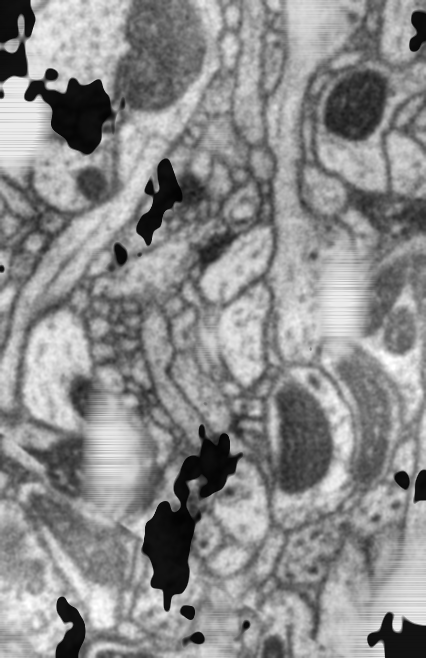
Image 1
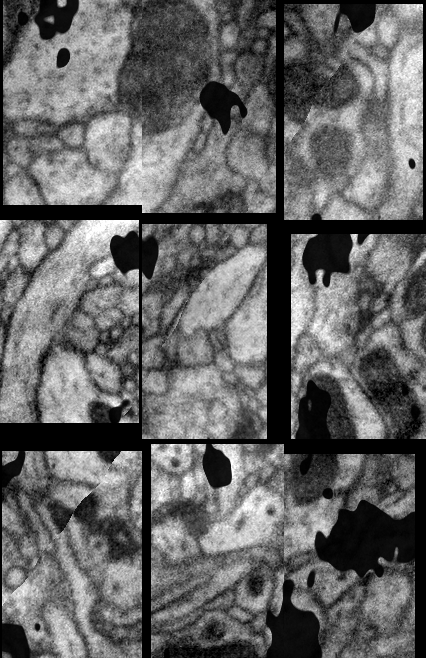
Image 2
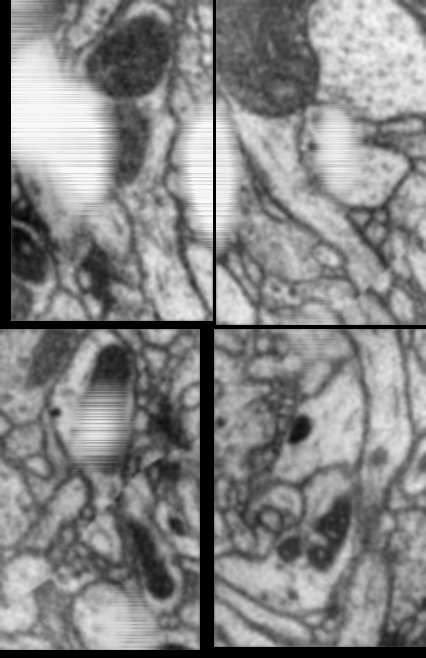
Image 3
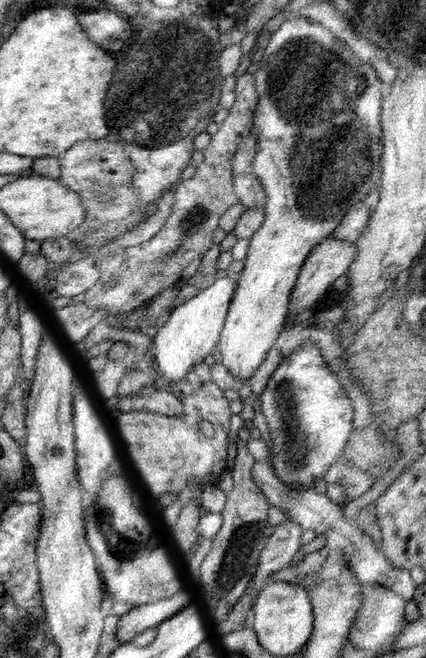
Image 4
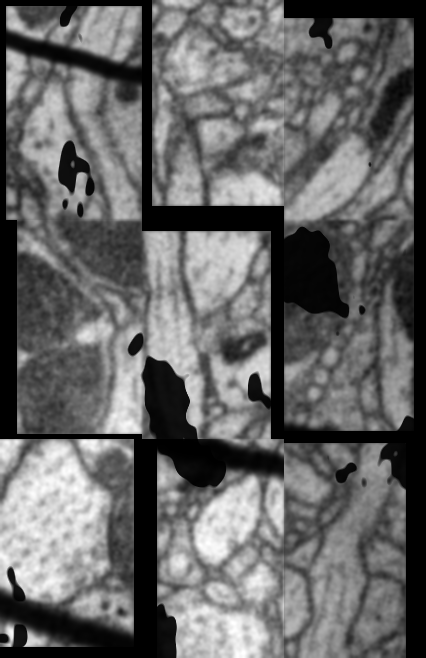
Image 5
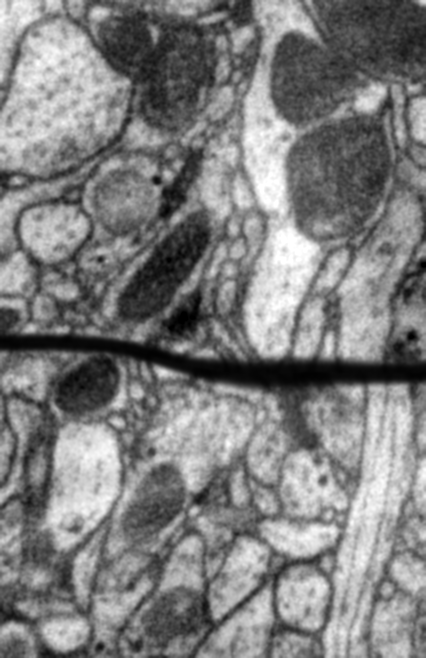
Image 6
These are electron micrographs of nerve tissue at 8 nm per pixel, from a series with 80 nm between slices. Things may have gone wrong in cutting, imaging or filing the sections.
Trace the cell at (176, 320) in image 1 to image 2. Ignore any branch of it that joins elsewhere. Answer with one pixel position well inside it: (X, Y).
(197, 350)

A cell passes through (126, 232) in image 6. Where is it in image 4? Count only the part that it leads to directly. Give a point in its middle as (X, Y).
(96, 169)

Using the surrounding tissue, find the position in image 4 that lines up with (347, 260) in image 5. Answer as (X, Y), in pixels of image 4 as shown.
(215, 58)

